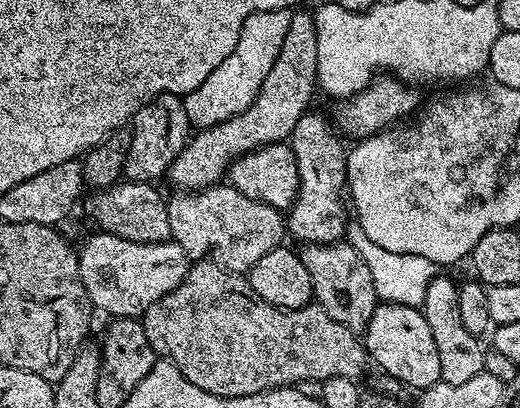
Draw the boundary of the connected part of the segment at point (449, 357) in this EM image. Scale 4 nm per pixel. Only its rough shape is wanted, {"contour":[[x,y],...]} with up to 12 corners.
{"contour":[[435,274],[420,311],[441,383],[483,372],[487,349],[464,326],[456,280]]}

